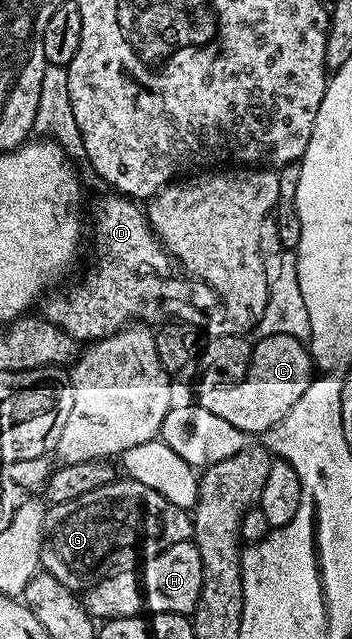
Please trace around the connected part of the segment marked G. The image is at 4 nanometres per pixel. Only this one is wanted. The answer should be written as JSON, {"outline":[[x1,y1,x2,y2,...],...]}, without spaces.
{"outline":[[115,480,108,483,104,488,96,488,96,492,88,492,84,496,80,496,76,500,68,500,67,502,55,502,47,509,46,512,46,530,42,533,42,561,41,569,45,573,56,576,56,580,60,580,60,584,64,584,71,592,85,592,91,586,95,586,102,578,109,578,119,568,125,567,133,558,148,559,156,556,160,552,164,552,164,548,172,548,172,544,180,544,181,542,189,542,194,537,194,519,187,511,176,508,176,504,172,504,172,500,164,500,164,496,160,496,160,492,152,492,152,488,144,488,144,484,139,482,131,482,129,480]]}

